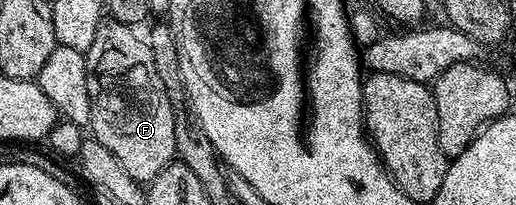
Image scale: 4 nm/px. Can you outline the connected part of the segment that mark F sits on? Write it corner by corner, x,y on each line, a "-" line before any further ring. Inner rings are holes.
101,21
98,33
94,35
94,44
85,53
86,88
90,88
90,127
91,137
97,138
110,152
114,152
114,160
130,172
134,181
147,184
153,182
166,167
171,166
176,158
174,144
174,108
170,104
170,96
166,96
166,88
162,80
158,80
158,72
154,69
154,56
150,52
147,41
140,38
135,29
121,22

